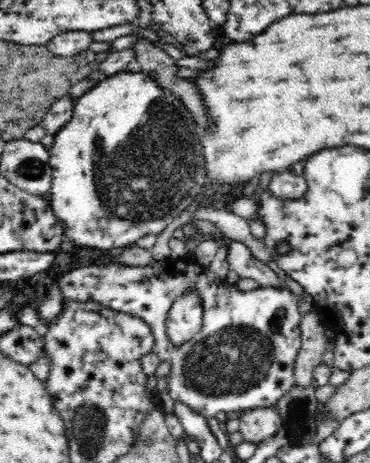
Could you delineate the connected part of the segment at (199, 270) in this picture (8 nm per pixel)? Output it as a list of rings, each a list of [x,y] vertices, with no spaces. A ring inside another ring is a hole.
[[[172,260],[153,261],[142,266],[126,266],[112,262],[103,265],[89,265],[68,271],[56,279],[61,293],[66,299],[78,302],[96,302],[110,310],[132,315],[144,321],[154,335],[151,352],[160,362],[170,363],[170,372],[166,374],[167,388],[164,391],[174,402],[182,402],[198,414],[211,418],[218,412],[242,412],[257,408],[272,407],[280,396],[295,384],[294,362],[301,347],[300,318],[298,297],[286,287],[259,287],[243,291],[219,278],[209,267],[197,262]],[[186,290],[197,290],[204,307],[203,325],[190,341],[174,344],[167,335],[165,322],[174,298]]]

